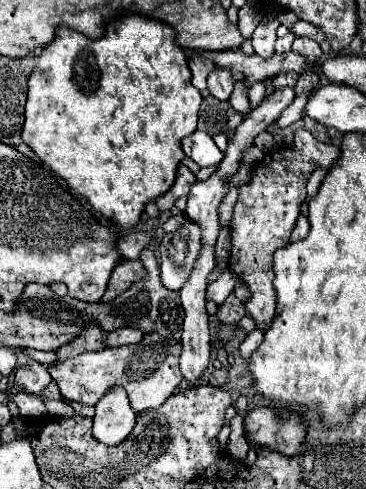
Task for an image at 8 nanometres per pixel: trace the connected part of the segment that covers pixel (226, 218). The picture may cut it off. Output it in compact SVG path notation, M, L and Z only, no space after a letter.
M238 188L229 190L227 195L222 200L222 203L218 207L219 223L221 227L230 226L233 208L238 199Z

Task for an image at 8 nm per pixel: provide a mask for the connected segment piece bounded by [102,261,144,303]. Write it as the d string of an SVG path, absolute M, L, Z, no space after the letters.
M120 261L112 271L112 277L108 281L108 289L102 297L102 303L110 303L116 295L124 293L142 275L144 275L144 267L140 261Z

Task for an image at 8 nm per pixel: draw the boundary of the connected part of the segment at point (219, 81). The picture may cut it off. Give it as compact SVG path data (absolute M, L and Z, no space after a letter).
M218 67L208 75L208 89L220 101L228 101L230 93L232 93L232 85L234 85L234 79L228 69Z

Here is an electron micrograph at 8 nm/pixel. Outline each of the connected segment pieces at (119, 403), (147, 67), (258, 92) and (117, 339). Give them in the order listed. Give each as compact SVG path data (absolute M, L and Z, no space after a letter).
M112 387L98 403L94 415L94 437L104 445L122 443L136 425L136 413L122 387Z
M128 15L128 17L116 19L114 23L108 23L106 33L100 39L88 39L82 33L60 27L58 33L56 33L54 43L44 47L42 55L36 57L36 69L28 79L28 101L26 101L26 107L24 107L26 121L22 125L22 139L40 157L42 163L46 163L56 175L60 175L66 181L66 185L70 189L82 193L88 199L88 203L92 205L94 211L104 215L110 223L118 225L120 229L132 229L140 223L140 217L142 217L148 201L158 199L160 195L170 191L170 187L176 179L178 165L184 159L184 151L180 149L180 141L182 141L182 137L196 131L202 95L190 83L190 77L192 75L190 75L190 69L188 69L188 57L186 57L184 49L180 49L174 43L174 31L166 23L146 19L146 17L140 17L140 15Z
M254 83L248 91L248 97L250 97L250 105L252 109L266 97L266 89L264 89L264 83Z
M122 327L112 333L108 333L108 345L110 347L120 347L120 345L130 345L142 339L142 331L136 331L134 327Z

